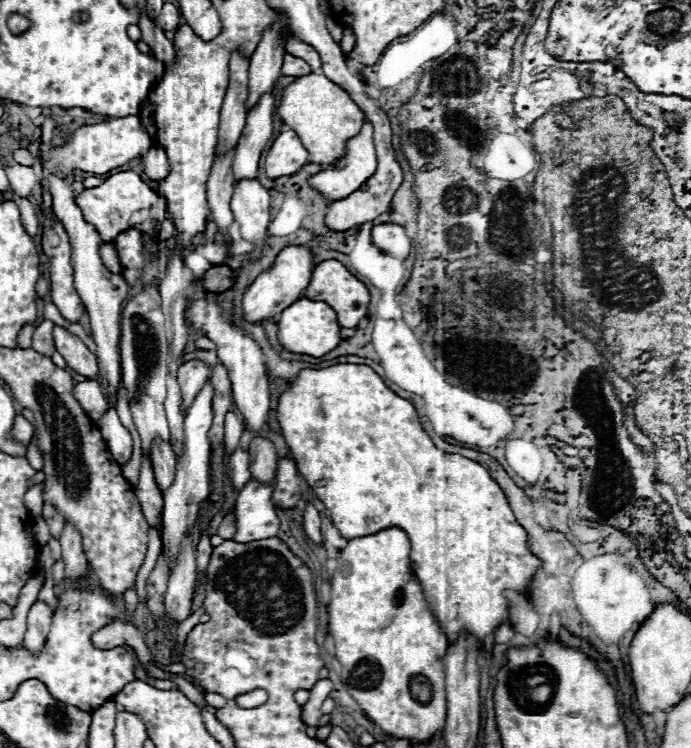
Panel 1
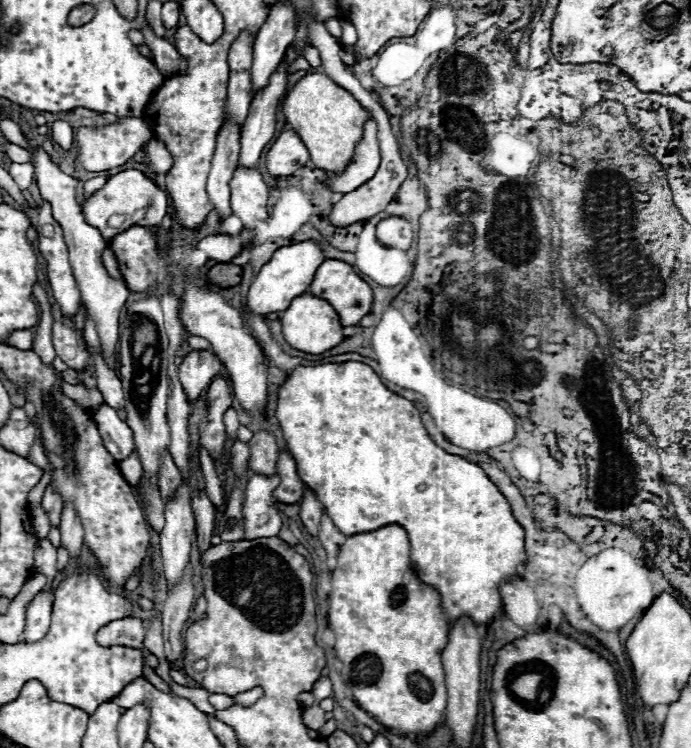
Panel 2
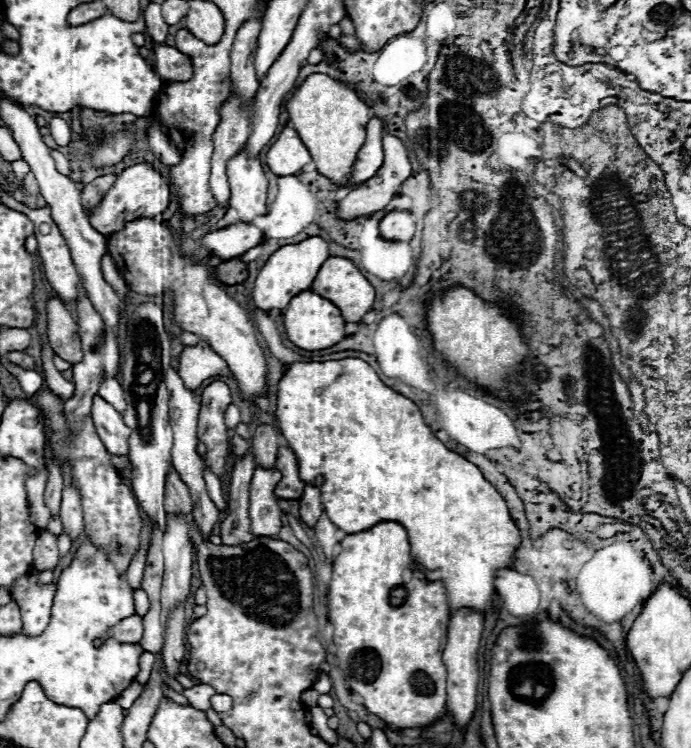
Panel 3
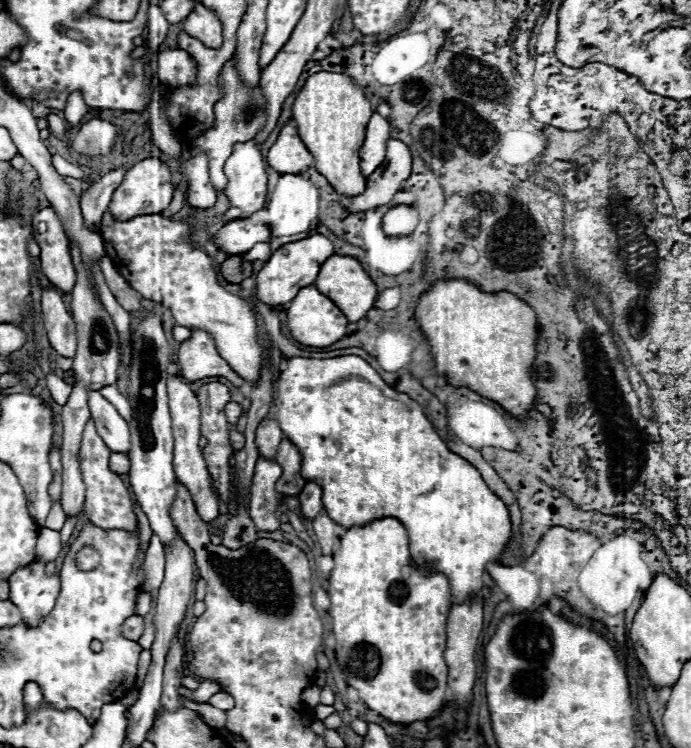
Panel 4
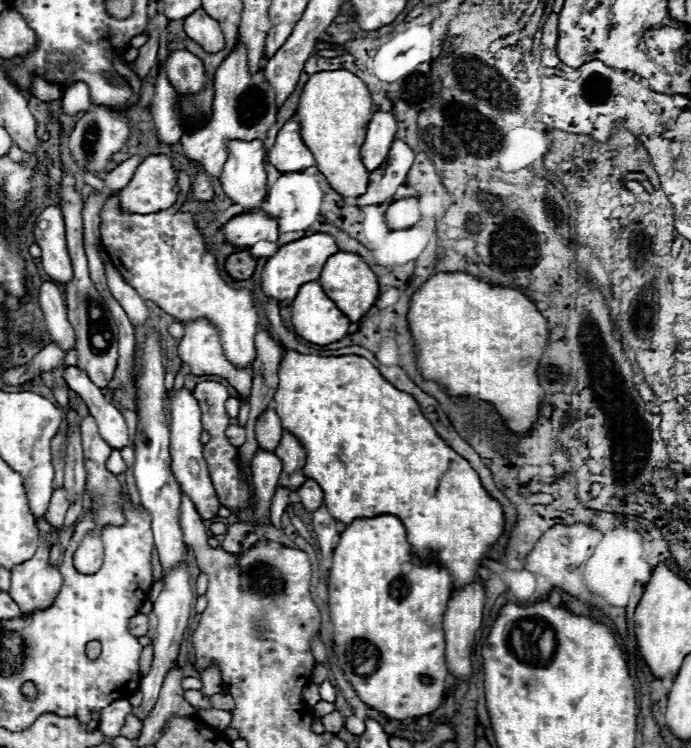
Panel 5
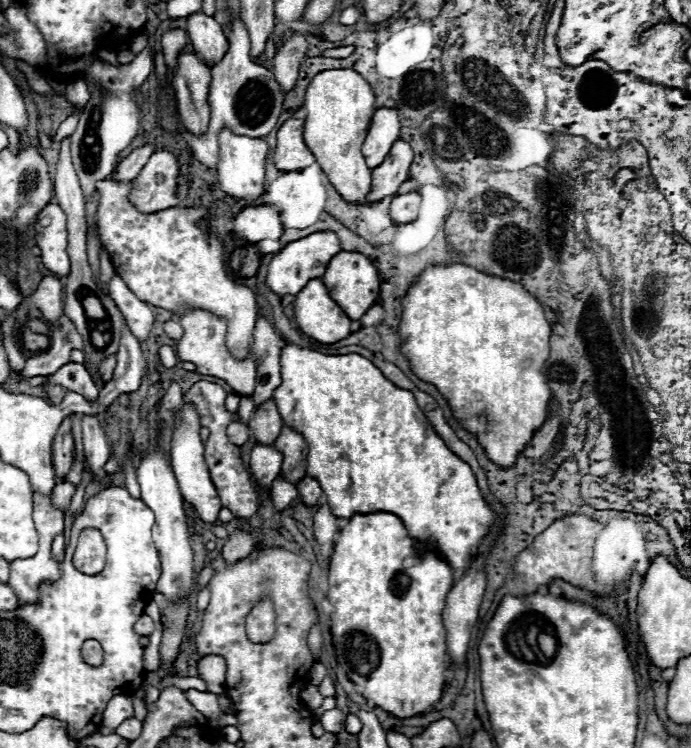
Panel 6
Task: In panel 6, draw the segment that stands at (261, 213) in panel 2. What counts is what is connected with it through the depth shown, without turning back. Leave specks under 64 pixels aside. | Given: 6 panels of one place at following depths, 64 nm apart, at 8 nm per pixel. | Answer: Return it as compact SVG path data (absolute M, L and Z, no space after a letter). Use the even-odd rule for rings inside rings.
M222 130L218 136L220 142L220 164L218 164L218 182L220 188L238 198L238 200L256 200L264 194L264 166L266 166L266 156L268 156L268 144L260 138L246 138L246 136L236 136L230 130Z

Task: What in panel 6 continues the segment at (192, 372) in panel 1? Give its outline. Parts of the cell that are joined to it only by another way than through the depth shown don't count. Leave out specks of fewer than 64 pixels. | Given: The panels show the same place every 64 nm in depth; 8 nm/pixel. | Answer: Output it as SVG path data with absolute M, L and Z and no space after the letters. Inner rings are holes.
M188 310L186 314L182 314L180 324L184 328L184 336L178 340L178 348L176 354L182 362L192 362L196 366L196 372L200 374L208 374L208 376L216 376L226 380L238 396L250 396L254 390L254 378L256 378L256 366L254 366L254 358L248 356L244 360L234 360L226 348L226 322L210 312L204 310Z

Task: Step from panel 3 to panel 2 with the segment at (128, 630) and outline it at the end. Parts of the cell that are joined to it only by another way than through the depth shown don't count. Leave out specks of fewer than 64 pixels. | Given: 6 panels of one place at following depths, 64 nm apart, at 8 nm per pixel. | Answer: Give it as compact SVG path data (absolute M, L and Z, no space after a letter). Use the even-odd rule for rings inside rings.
M122 618L122 620L110 622L108 626L100 628L96 632L96 642L104 648L108 648L108 646L132 646L132 648L140 650L142 656L146 658L150 654L150 650L144 648L144 636L146 636L146 630L142 626L142 620Z

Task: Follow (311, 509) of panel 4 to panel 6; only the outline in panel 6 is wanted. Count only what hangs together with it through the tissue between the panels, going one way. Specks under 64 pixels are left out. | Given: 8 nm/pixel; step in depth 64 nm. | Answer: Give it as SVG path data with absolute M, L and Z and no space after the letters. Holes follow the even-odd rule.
M306 476L304 480L298 482L298 494L300 494L300 498L304 500L306 506L316 506L322 498L322 488L314 478Z

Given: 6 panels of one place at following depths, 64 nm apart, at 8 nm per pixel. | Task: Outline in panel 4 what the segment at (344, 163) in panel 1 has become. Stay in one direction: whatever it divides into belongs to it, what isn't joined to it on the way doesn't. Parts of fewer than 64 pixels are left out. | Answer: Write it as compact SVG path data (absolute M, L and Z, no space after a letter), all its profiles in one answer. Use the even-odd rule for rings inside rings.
M374 114L368 122L366 140L360 148L360 170L364 176L370 176L384 162L388 138L390 138L390 122L380 114Z

